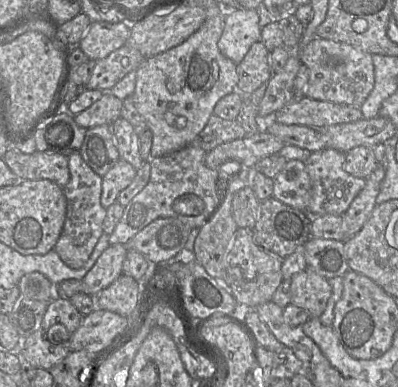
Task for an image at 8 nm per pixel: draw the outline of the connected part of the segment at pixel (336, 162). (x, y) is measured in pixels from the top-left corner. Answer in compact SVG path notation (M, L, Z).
M331 148L311 152L304 161L310 178L311 198L307 212L311 217L322 215L342 216L351 202L365 186L365 179L354 177L343 169L345 153Z

